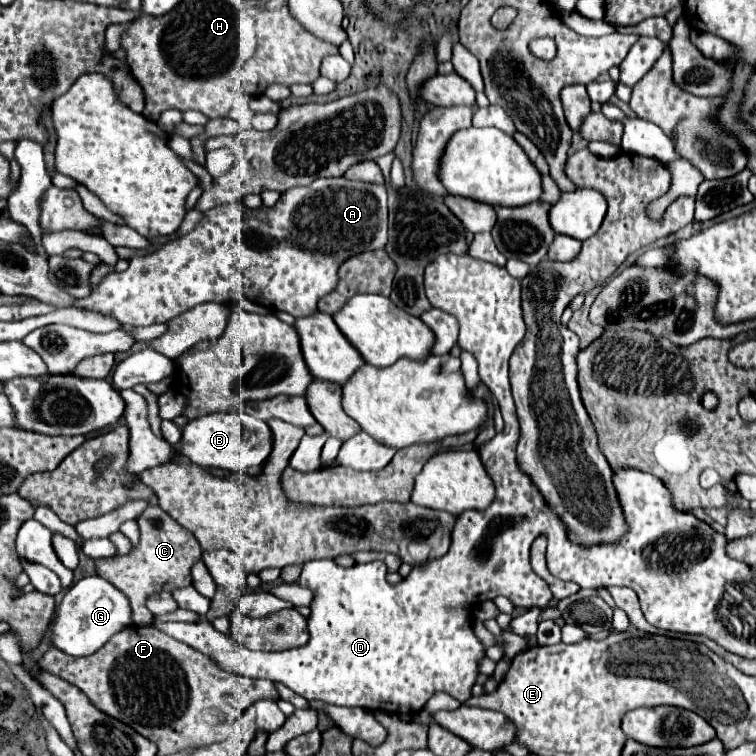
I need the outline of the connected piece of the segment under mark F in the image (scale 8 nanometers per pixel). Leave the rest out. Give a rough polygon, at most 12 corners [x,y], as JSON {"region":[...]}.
{"region":[[154,626],[34,666],[176,754],[250,718],[240,676]]}

